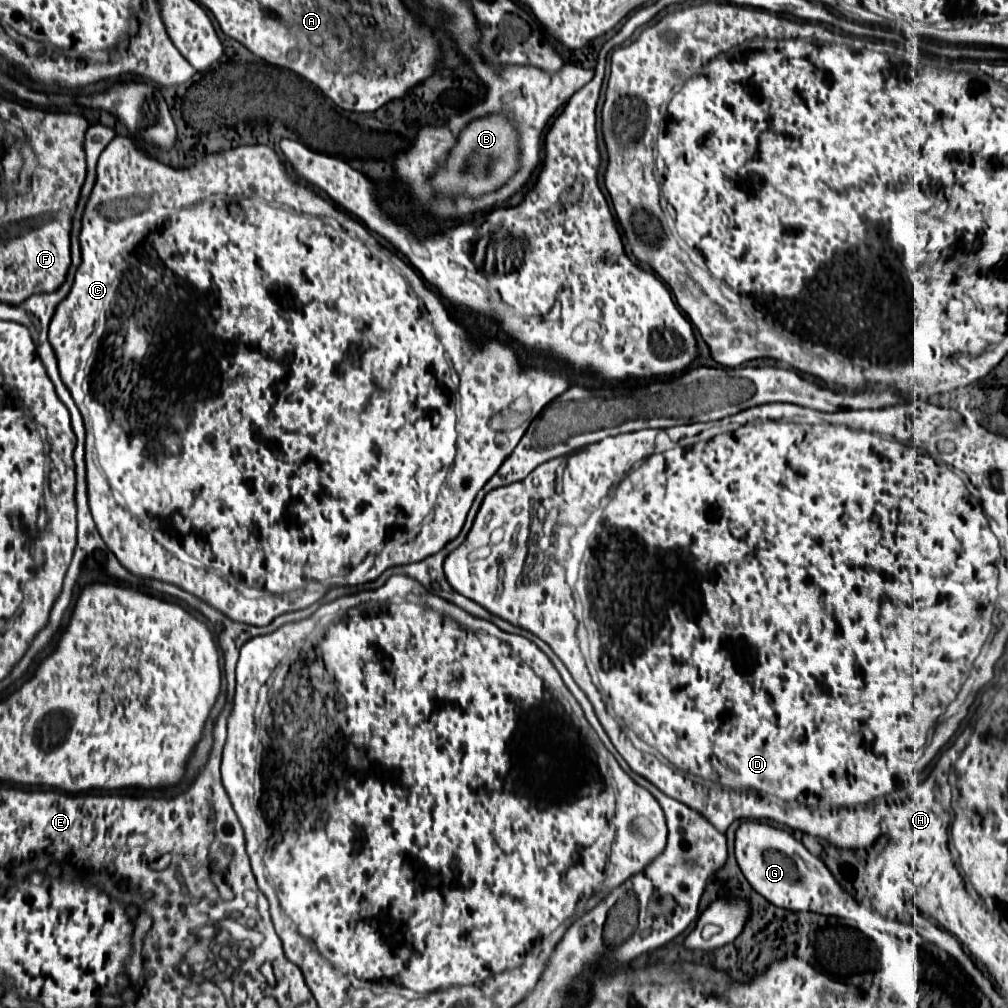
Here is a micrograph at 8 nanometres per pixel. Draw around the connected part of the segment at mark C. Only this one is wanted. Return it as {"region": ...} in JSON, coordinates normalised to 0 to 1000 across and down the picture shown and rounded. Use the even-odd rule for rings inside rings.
{"region":[[[114,135],[114,139],[100,151],[98,163],[96,163],[96,181],[92,185],[92,190],[90,190],[88,198],[86,198],[86,204],[84,204],[84,210],[82,210],[82,226],[80,226],[80,232],[78,232],[80,264],[76,266],[70,290],[55,306],[55,312],[53,312],[51,323],[49,323],[49,339],[51,339],[53,347],[55,347],[57,357],[59,357],[61,377],[68,385],[76,405],[82,409],[82,417],[84,417],[84,425],[86,425],[84,458],[86,458],[86,478],[88,478],[88,502],[90,502],[92,516],[94,516],[94,520],[98,524],[98,530],[102,532],[104,540],[108,542],[108,546],[118,554],[118,558],[130,569],[134,569],[138,573],[148,573],[148,575],[158,575],[158,577],[166,577],[166,579],[178,581],[180,585],[195,591],[197,595],[201,595],[203,599],[211,601],[213,605],[217,605],[219,609],[223,609],[225,613],[229,613],[233,617],[245,617],[249,621],[265,621],[271,613],[275,613],[275,611],[279,611],[283,607],[297,605],[297,603],[303,603],[303,601],[309,601],[311,597],[314,597],[311,585],[307,585],[311,577],[313,579],[320,579],[320,583],[316,585],[316,591],[320,591],[324,587],[322,585],[324,577],[326,579],[330,577],[330,581],[332,579],[334,581],[362,579],[362,577],[374,575],[388,562],[418,558],[424,552],[430,552],[432,548],[436,548],[443,538],[453,534],[453,530],[459,524],[461,512],[463,512],[463,508],[467,504],[467,498],[471,496],[473,488],[493,468],[493,464],[499,460],[499,456],[511,446],[511,442],[515,440],[517,433],[521,431],[521,427],[524,426],[527,419],[538,409],[539,403],[543,403],[551,393],[559,391],[564,385],[564,375],[559,369],[517,365],[515,359],[513,359],[514,345],[506,339],[499,340],[493,339],[493,337],[483,337],[477,343],[465,341],[458,323],[445,313],[441,302],[438,300],[438,294],[432,292],[430,288],[426,288],[419,276],[415,274],[416,271],[408,263],[403,262],[391,249],[377,243],[366,230],[358,220],[346,216],[342,209],[334,204],[332,205],[331,201],[328,199],[326,201],[323,197],[316,196],[314,192],[311,192],[309,186],[299,185],[299,183],[291,181],[285,175],[285,169],[283,169],[281,161],[277,159],[277,155],[267,145],[259,145],[259,143],[255,143],[255,145],[237,145],[237,147],[225,149],[225,151],[205,153],[205,155],[197,157],[193,161],[193,165],[189,165],[186,169],[172,169],[170,165],[164,165],[164,163],[144,155],[140,149],[136,149],[132,139],[126,137],[126,135]],[[88,354],[90,354],[90,357],[88,357],[88,371],[86,371],[88,389],[84,389],[82,383],[76,381],[74,377],[85,376],[83,367],[86,364]],[[492,423],[498,424],[502,429],[493,429],[490,425]],[[428,506],[430,506],[430,516],[422,516],[422,512]],[[414,522],[418,522],[418,526],[412,526],[416,530],[412,534],[408,534],[408,536],[402,536],[404,526],[410,526]],[[364,554],[368,556],[368,560],[360,560]]]}

